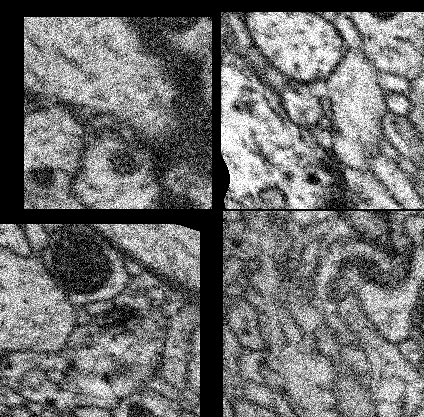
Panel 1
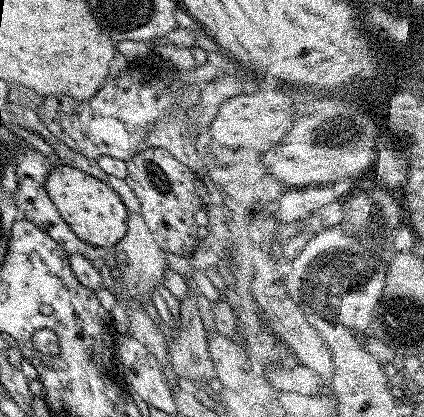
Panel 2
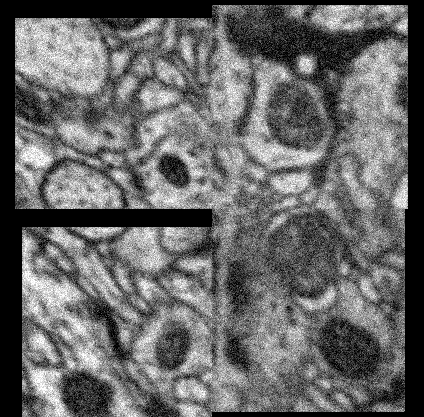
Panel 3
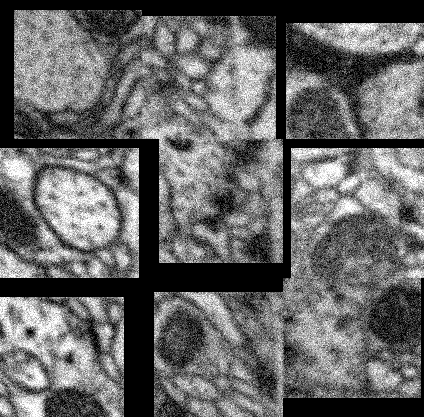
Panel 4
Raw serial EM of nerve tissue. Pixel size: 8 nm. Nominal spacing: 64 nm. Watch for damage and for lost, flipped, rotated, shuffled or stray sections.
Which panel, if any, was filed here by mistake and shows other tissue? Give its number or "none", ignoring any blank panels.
none

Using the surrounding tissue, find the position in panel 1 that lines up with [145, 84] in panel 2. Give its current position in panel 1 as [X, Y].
[115, 337]

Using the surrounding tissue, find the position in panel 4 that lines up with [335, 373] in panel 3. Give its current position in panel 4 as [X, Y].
[385, 340]

